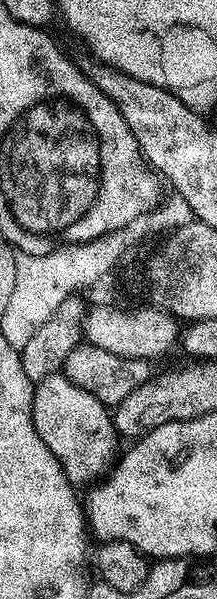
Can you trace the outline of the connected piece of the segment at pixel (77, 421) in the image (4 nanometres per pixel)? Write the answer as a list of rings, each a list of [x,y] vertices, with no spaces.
[[[62,372],[49,375],[49,379],[41,379],[35,385],[31,414],[37,435],[41,435],[41,443],[45,443],[49,451],[53,451],[57,463],[61,463],[72,485],[82,487],[86,481],[98,482],[112,468],[117,457],[117,452],[115,453],[117,434],[108,406],[101,404],[93,395],[89,395],[89,391],[83,391],[81,387],[77,387],[77,383],[73,383]]]

